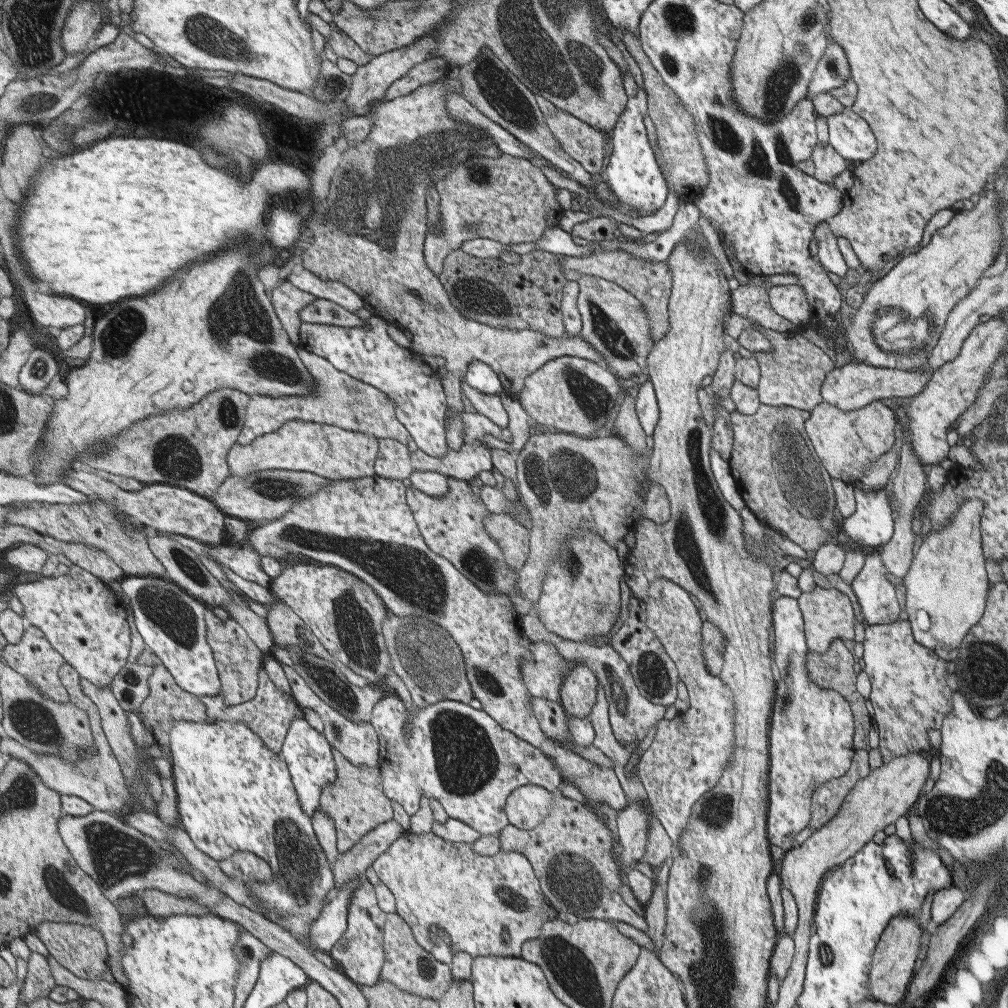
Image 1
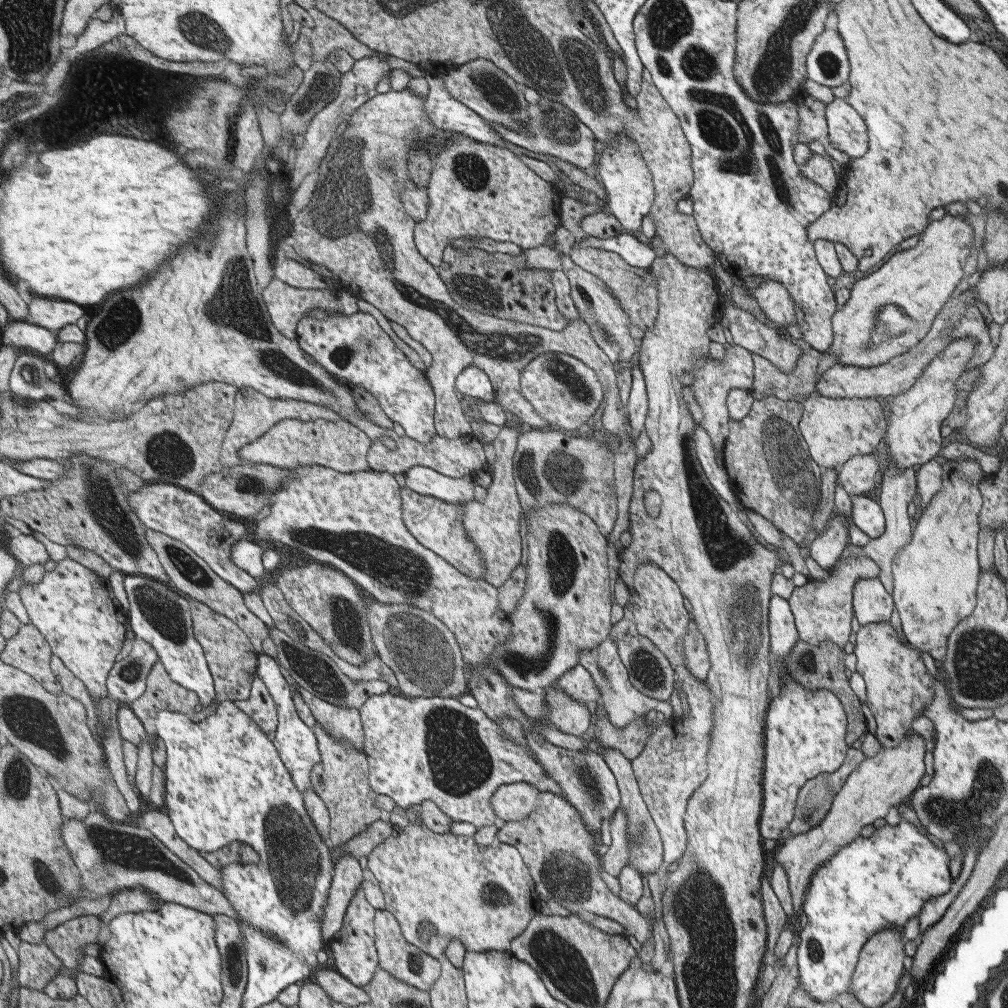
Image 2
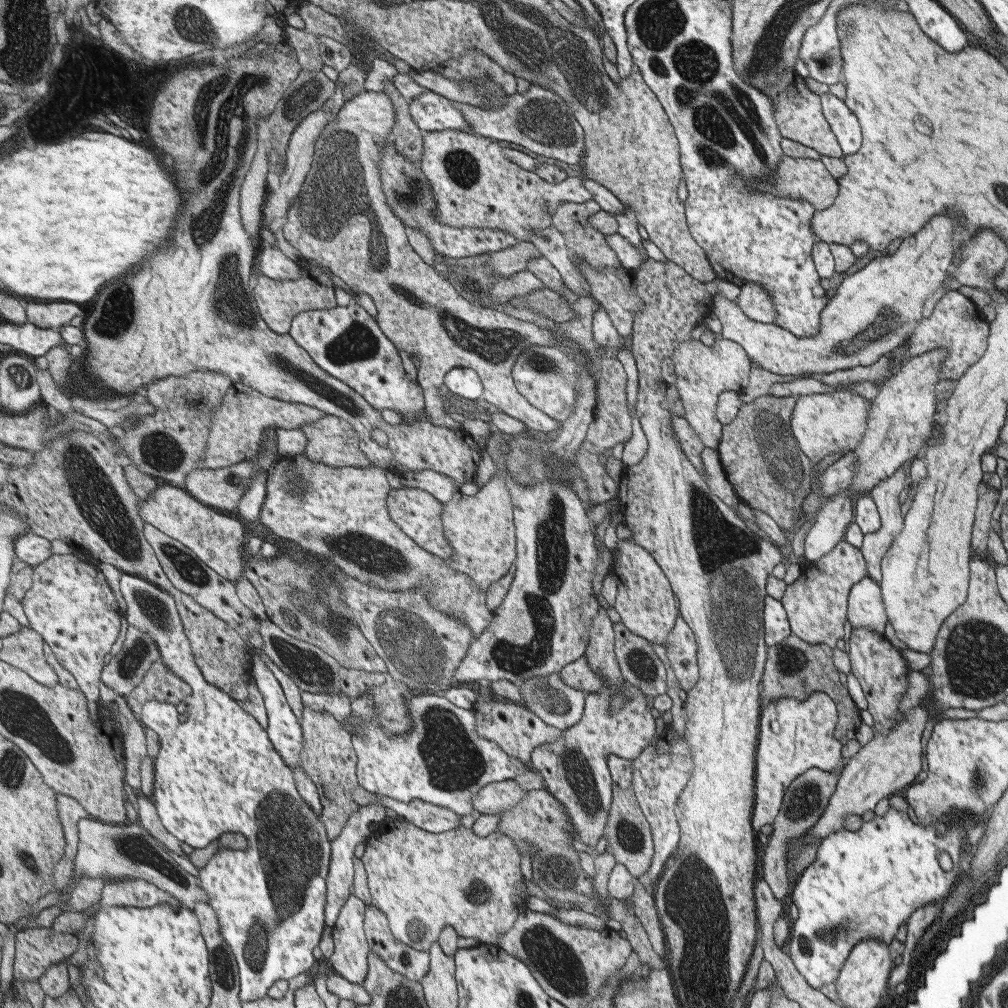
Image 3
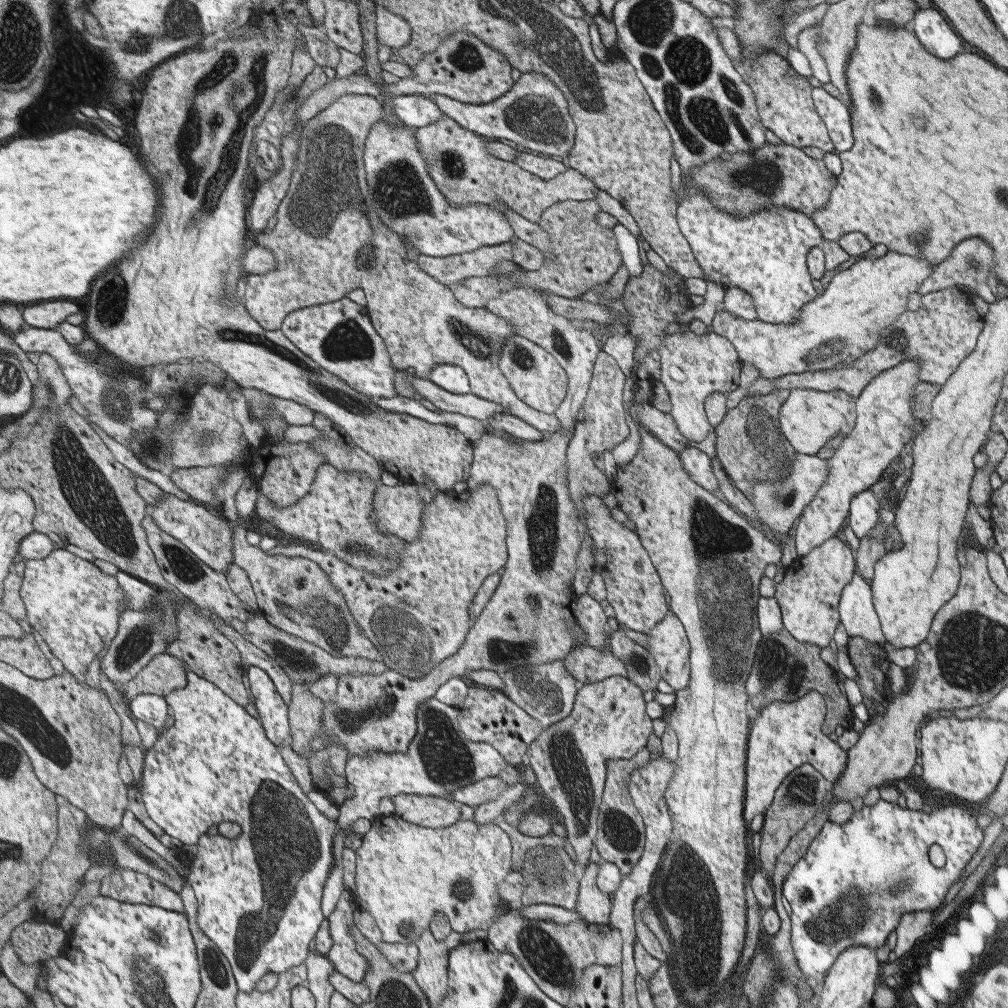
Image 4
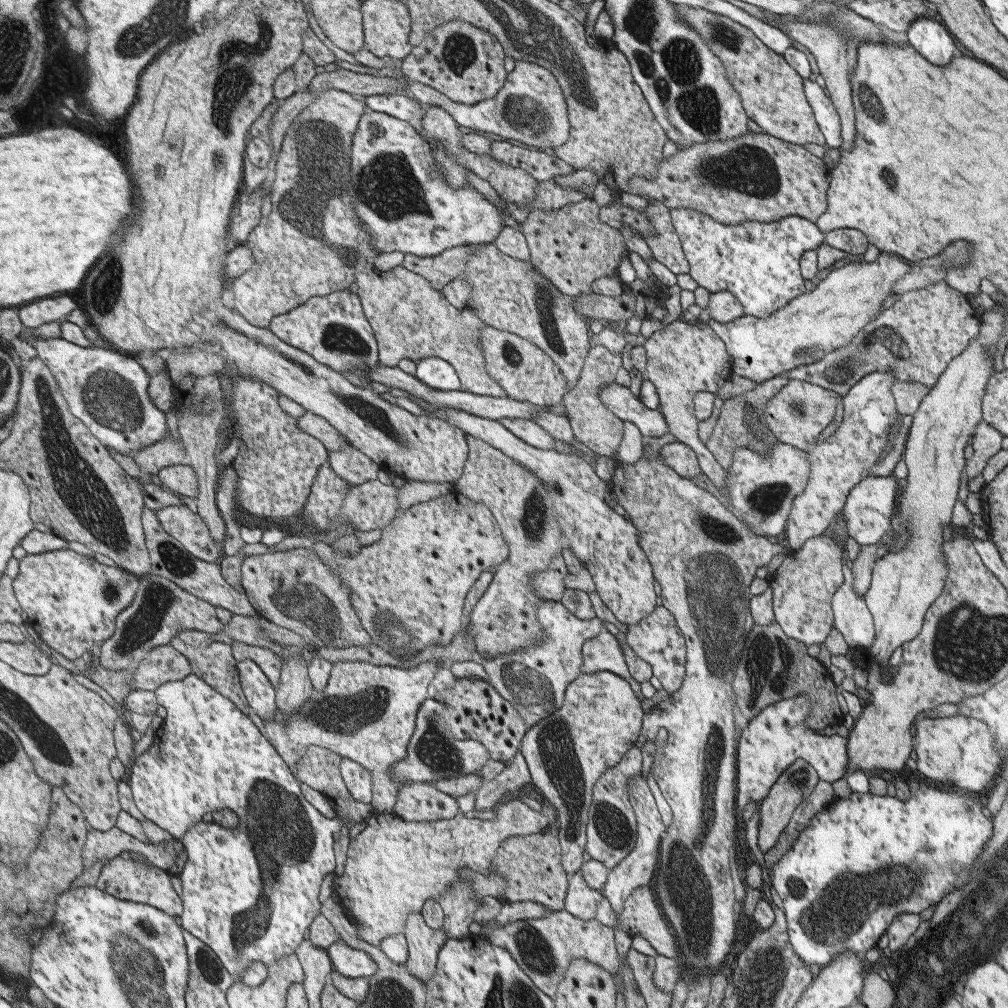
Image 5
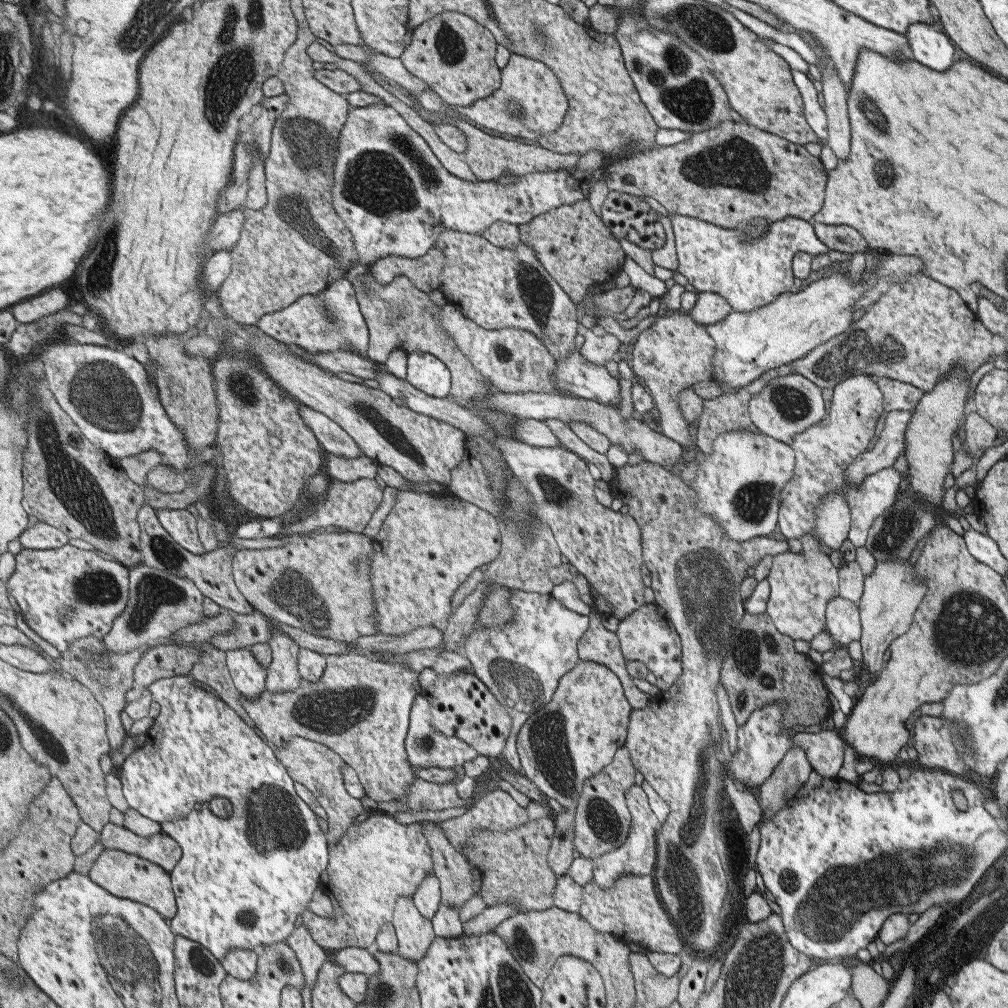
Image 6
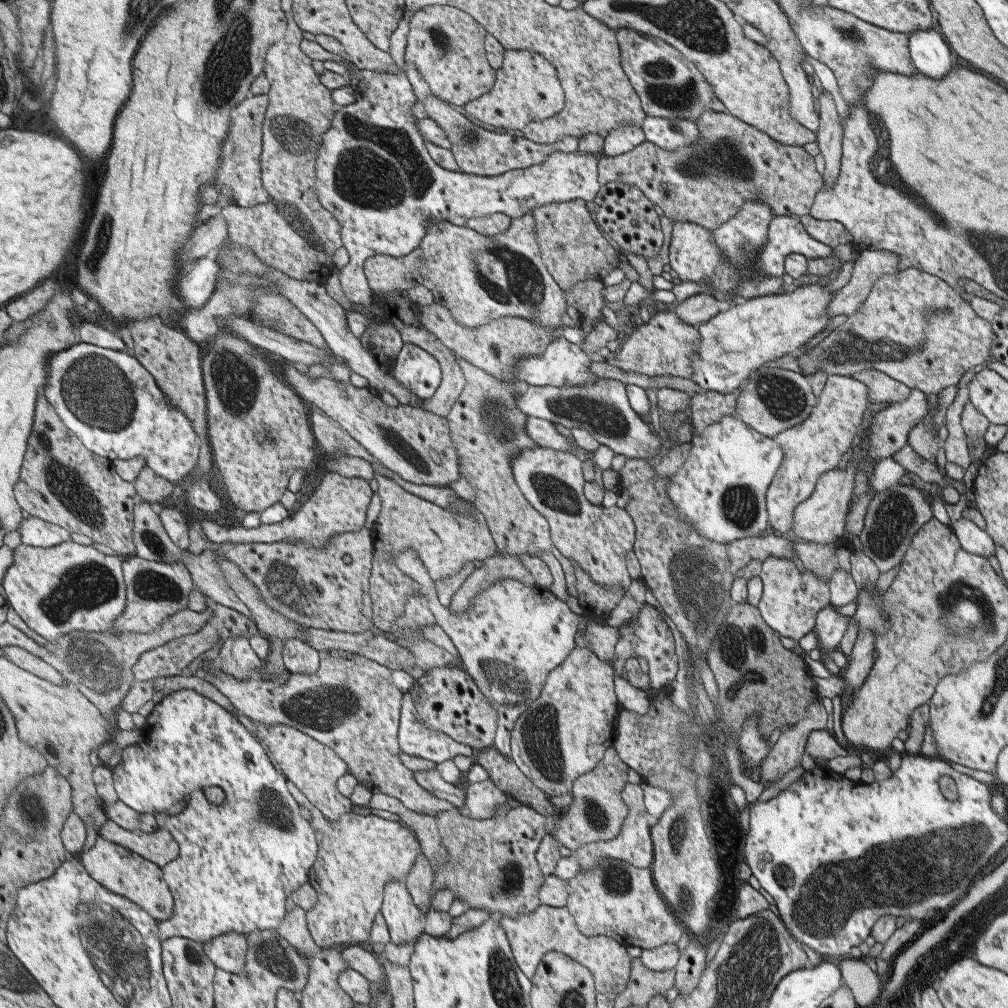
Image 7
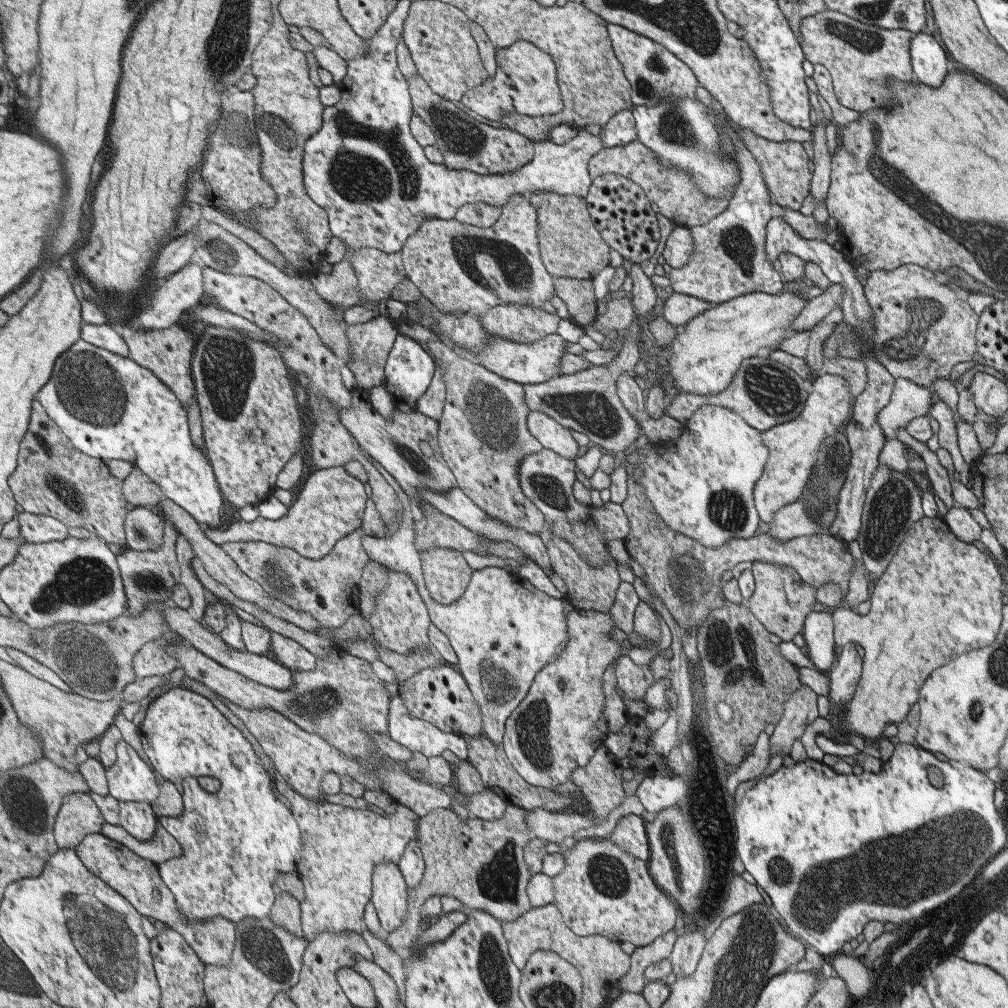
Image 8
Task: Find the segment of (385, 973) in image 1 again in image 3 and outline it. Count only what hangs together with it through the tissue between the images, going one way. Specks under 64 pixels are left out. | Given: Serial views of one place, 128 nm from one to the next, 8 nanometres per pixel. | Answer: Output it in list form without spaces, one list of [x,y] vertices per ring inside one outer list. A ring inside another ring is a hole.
[[[370,904],[363,913],[363,932],[370,952],[380,957],[394,972],[416,983],[429,972],[430,957],[424,950],[411,948],[396,939],[381,909]]]

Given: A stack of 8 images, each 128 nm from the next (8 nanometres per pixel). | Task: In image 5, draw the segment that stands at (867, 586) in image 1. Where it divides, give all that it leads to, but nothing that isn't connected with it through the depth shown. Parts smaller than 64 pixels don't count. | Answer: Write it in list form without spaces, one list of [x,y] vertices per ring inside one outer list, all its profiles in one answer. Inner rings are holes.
[[[847,562],[842,570],[844,580],[831,599],[833,628],[839,631],[848,647],[866,648],[874,640],[873,620],[865,606],[863,595],[855,594],[851,588],[853,576]]]

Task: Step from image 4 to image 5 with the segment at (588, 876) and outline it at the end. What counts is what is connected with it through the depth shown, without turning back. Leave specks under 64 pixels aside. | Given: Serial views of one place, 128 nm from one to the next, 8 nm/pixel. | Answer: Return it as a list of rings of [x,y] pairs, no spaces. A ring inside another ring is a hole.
[[[581,872],[573,873],[566,894],[565,912],[589,920],[595,918],[597,901],[603,897],[598,890],[589,888],[581,876]]]

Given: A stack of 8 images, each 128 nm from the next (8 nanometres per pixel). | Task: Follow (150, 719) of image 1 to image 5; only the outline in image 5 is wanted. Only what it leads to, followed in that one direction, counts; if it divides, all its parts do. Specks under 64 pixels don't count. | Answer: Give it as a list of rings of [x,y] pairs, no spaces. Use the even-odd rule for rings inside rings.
[[[171,644],[155,647],[142,661],[127,683],[129,690],[155,691],[169,682],[179,682],[192,673],[189,657],[177,651]]]

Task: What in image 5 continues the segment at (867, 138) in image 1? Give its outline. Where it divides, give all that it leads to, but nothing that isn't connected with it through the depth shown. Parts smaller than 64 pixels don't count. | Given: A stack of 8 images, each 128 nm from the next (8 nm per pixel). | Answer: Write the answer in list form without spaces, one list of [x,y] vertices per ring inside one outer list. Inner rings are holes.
[[[803,80],[805,94],[809,100],[810,108],[814,112],[814,118],[818,122],[819,129],[825,137],[825,144],[829,148],[838,149],[841,140],[841,128],[839,128],[839,116],[835,112],[835,106],[830,97],[823,94],[815,82]]]

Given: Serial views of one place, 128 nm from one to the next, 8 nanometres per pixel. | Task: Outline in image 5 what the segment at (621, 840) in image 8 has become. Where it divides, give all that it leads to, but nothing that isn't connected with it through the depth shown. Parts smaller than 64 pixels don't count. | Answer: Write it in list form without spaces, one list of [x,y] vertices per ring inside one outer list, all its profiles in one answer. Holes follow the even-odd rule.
[[[641,772],[628,780],[627,787],[628,800],[637,822],[635,845],[633,845],[631,852],[623,857],[623,860],[617,862],[615,867],[607,871],[607,879],[605,879],[603,887],[599,890],[600,894],[609,901],[611,908],[616,913],[623,909],[625,897],[629,896],[633,889],[651,884],[655,873],[655,865],[658,861],[659,845],[661,842],[660,835],[665,832],[666,827],[661,822],[659,810],[657,810],[655,800],[648,790],[647,780],[642,778]]]

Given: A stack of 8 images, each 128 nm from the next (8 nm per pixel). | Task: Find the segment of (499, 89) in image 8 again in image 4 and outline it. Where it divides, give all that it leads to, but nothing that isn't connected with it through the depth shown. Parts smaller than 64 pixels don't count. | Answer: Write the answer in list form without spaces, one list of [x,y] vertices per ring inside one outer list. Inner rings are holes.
[[[523,72],[519,74],[519,78],[515,80],[515,85],[510,89],[510,91],[507,91],[507,94],[499,96],[499,98],[485,103],[485,104],[465,104],[462,101],[453,100],[451,97],[447,96],[441,96],[441,95],[427,95],[427,94],[419,94],[426,96],[430,100],[433,100],[435,102],[435,106],[445,114],[446,117],[449,117],[450,119],[453,119],[456,121],[460,126],[463,128],[466,128],[468,131],[474,132],[476,135],[480,135],[483,138],[486,138],[487,140],[495,140],[495,139],[505,139],[509,141],[513,141],[516,145],[520,145],[521,147],[525,147],[532,151],[533,154],[540,154],[541,156],[547,156],[550,157],[551,155],[555,156],[566,156],[567,152],[570,151],[571,146],[573,146],[574,137],[575,137],[575,131],[577,130],[573,124],[573,118],[569,116],[569,104],[567,104],[567,100],[565,100],[565,95],[563,95],[563,92],[559,91],[552,83],[551,80],[548,80],[546,77],[544,77],[541,74],[536,74],[535,72]]]

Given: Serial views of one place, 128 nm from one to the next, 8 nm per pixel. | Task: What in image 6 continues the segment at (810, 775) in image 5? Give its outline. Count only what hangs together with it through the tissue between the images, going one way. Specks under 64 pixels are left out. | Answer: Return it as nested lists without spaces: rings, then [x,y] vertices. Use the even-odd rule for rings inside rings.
[[[791,747],[791,750],[787,750],[786,758],[779,762],[770,778],[767,778],[766,782],[757,789],[762,817],[773,817],[775,811],[785,807],[786,802],[794,795],[783,796],[783,794],[793,787],[800,790],[811,770],[803,749]]]

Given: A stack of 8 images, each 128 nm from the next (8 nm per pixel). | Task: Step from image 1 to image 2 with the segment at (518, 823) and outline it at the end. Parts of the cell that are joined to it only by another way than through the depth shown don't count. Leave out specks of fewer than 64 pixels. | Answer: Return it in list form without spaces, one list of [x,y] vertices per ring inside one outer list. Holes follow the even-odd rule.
[[[524,782],[504,784],[491,796],[490,802],[501,820],[515,821],[525,819],[537,807],[537,793],[535,786]]]

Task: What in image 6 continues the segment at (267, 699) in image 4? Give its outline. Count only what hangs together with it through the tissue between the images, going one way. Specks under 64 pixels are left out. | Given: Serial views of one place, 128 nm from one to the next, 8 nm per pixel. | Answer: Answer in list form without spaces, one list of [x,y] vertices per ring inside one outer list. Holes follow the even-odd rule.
[[[250,647],[227,651],[227,666],[240,693],[255,699],[267,691],[267,668],[263,667]]]

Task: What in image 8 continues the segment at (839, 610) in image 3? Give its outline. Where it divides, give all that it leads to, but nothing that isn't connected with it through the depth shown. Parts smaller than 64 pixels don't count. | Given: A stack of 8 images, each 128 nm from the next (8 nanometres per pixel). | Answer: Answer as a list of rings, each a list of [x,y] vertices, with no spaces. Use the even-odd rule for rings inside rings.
[[[756,561],[751,566],[755,588],[751,596],[744,600],[744,606],[761,623],[761,626],[782,642],[789,642],[801,630],[801,622],[806,622],[807,608],[817,601],[818,590],[799,580],[790,570],[777,564]]]

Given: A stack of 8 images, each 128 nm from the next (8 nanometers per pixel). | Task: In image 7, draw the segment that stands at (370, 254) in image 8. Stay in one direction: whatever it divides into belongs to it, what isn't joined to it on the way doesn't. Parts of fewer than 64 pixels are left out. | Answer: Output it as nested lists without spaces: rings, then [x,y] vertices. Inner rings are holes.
[[[418,250],[400,257],[373,255],[367,258],[364,272],[369,288],[374,295],[404,292],[412,288],[413,283],[423,284],[420,270],[423,266],[421,252]]]

